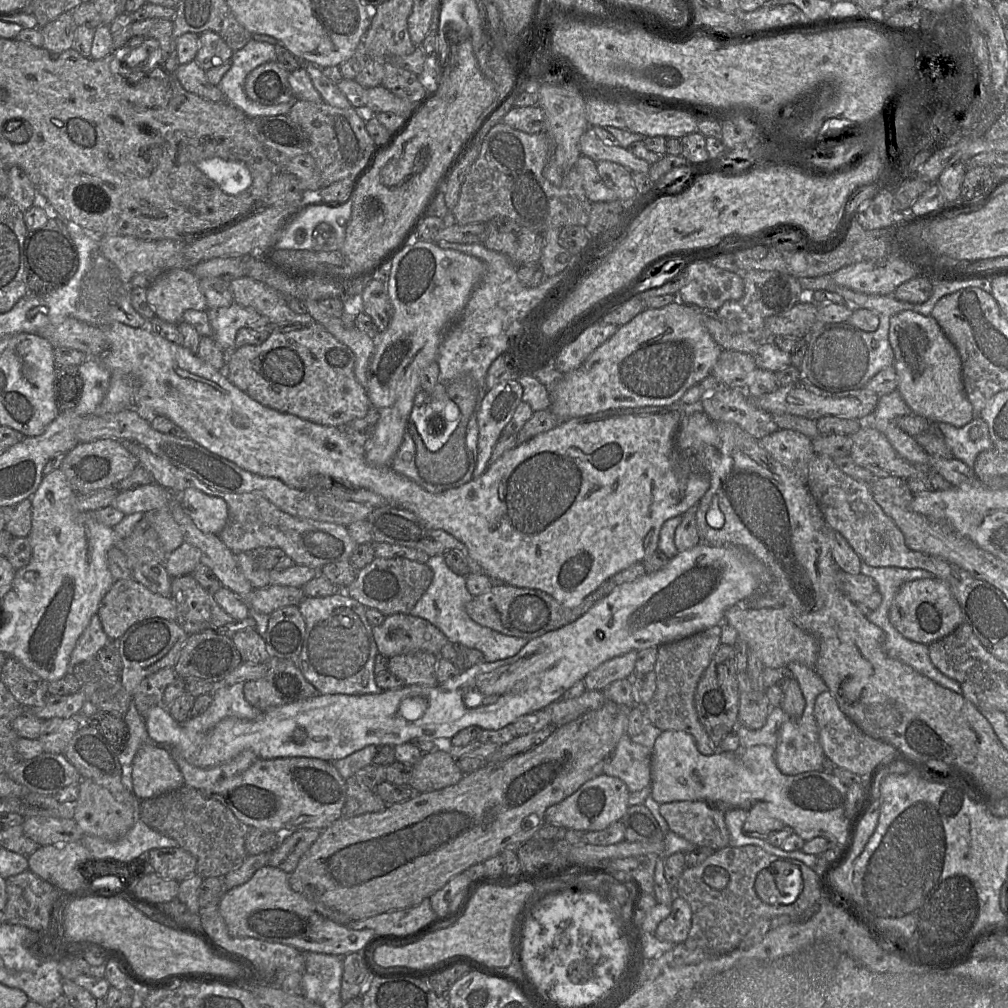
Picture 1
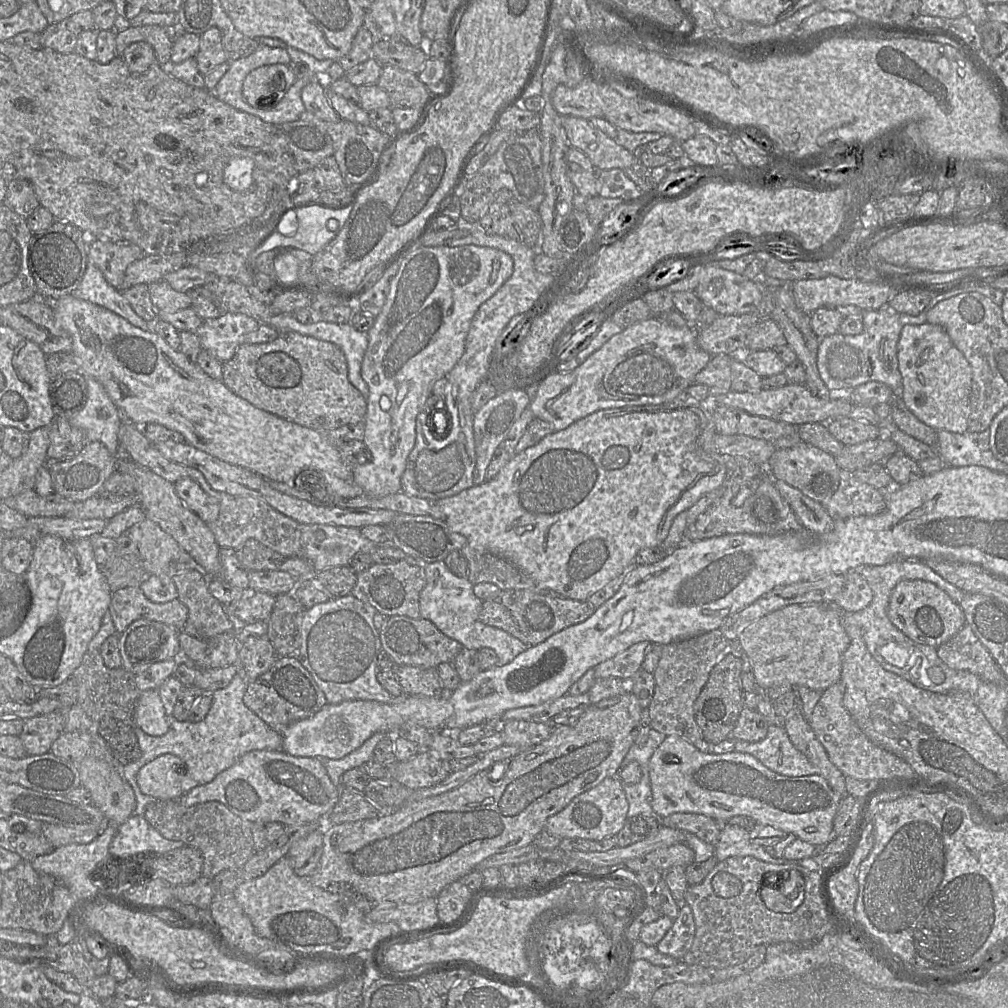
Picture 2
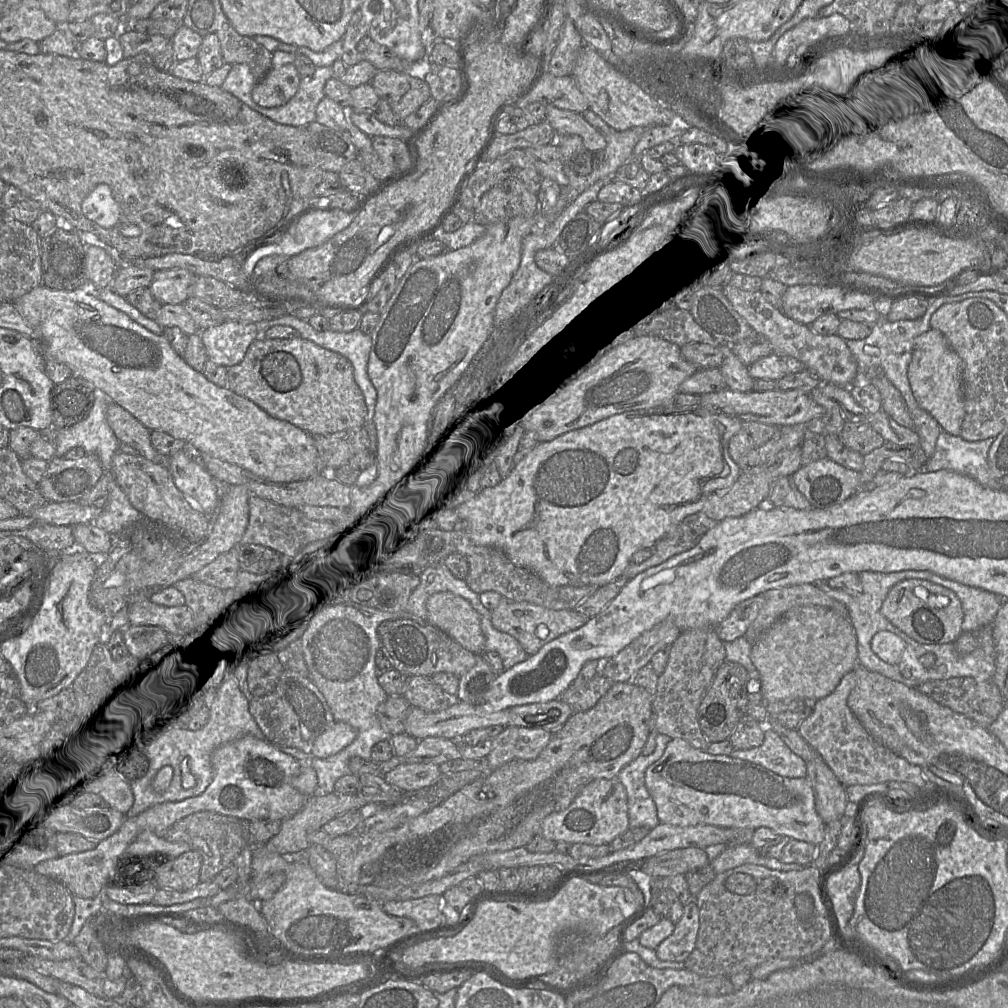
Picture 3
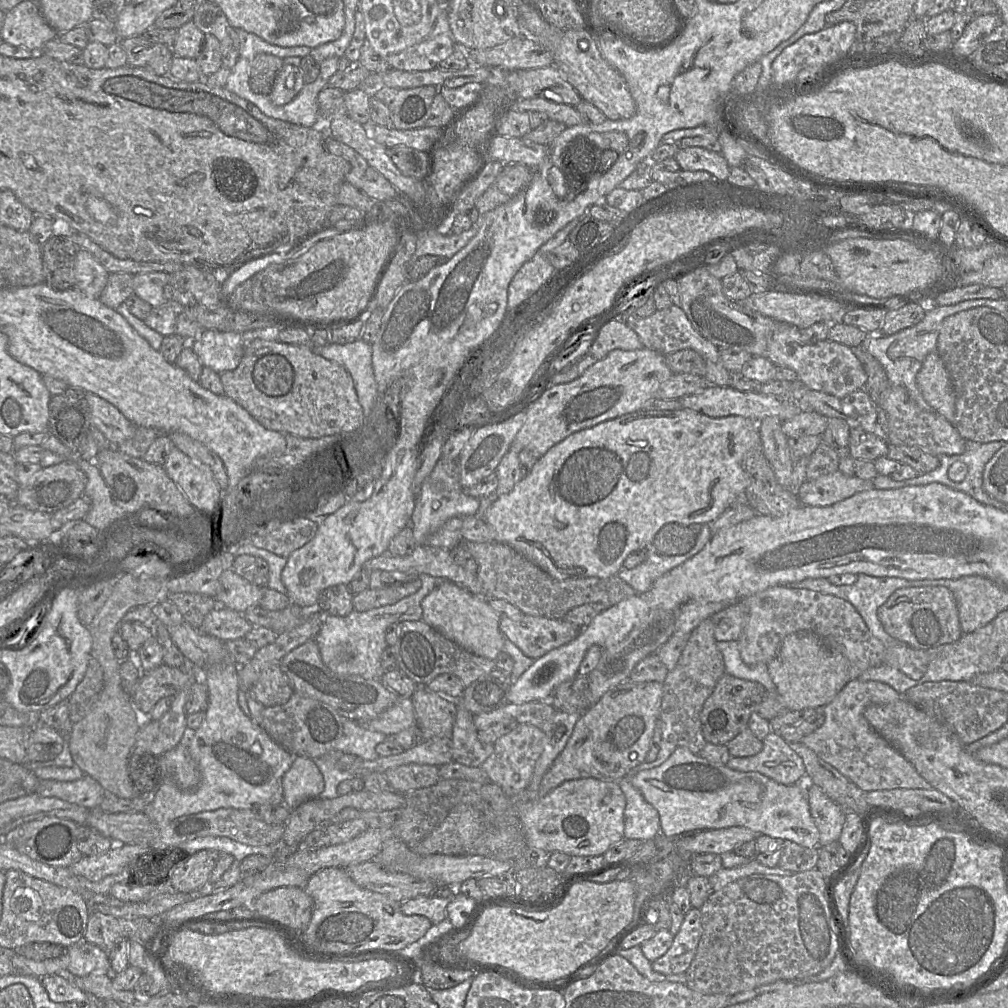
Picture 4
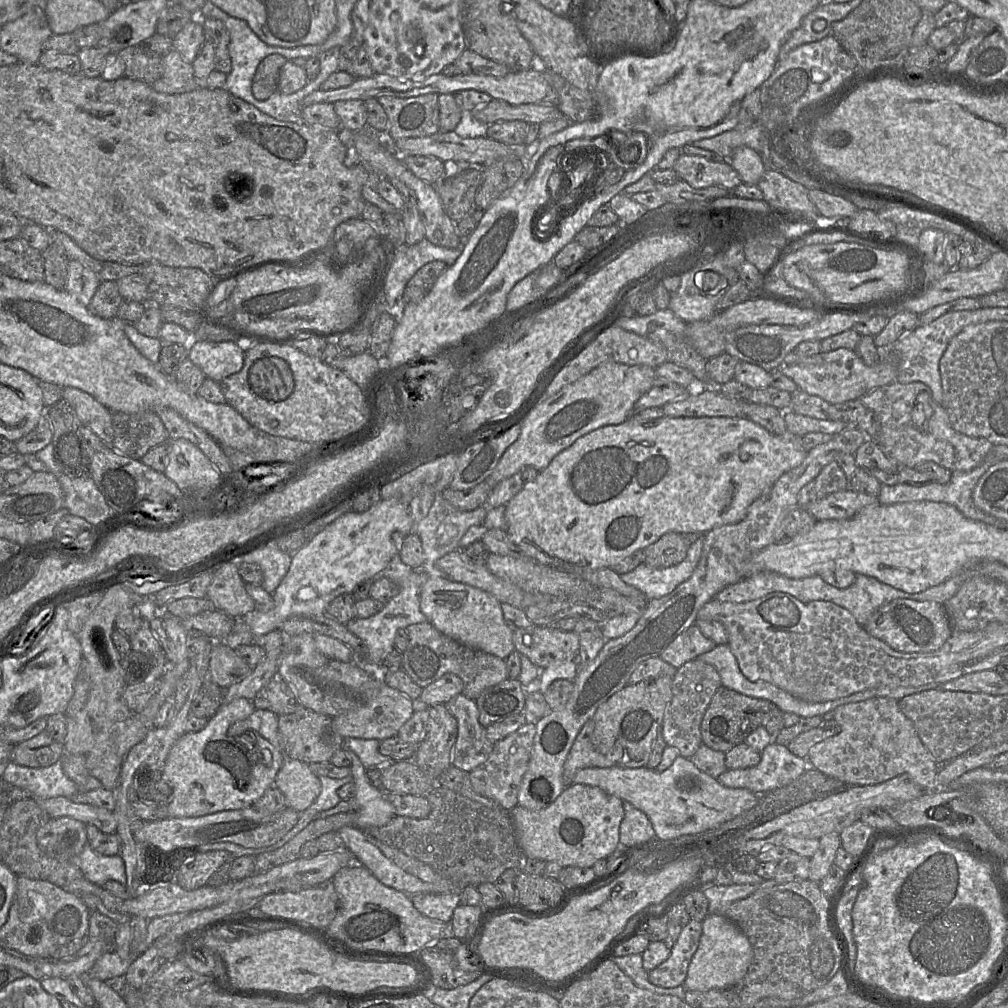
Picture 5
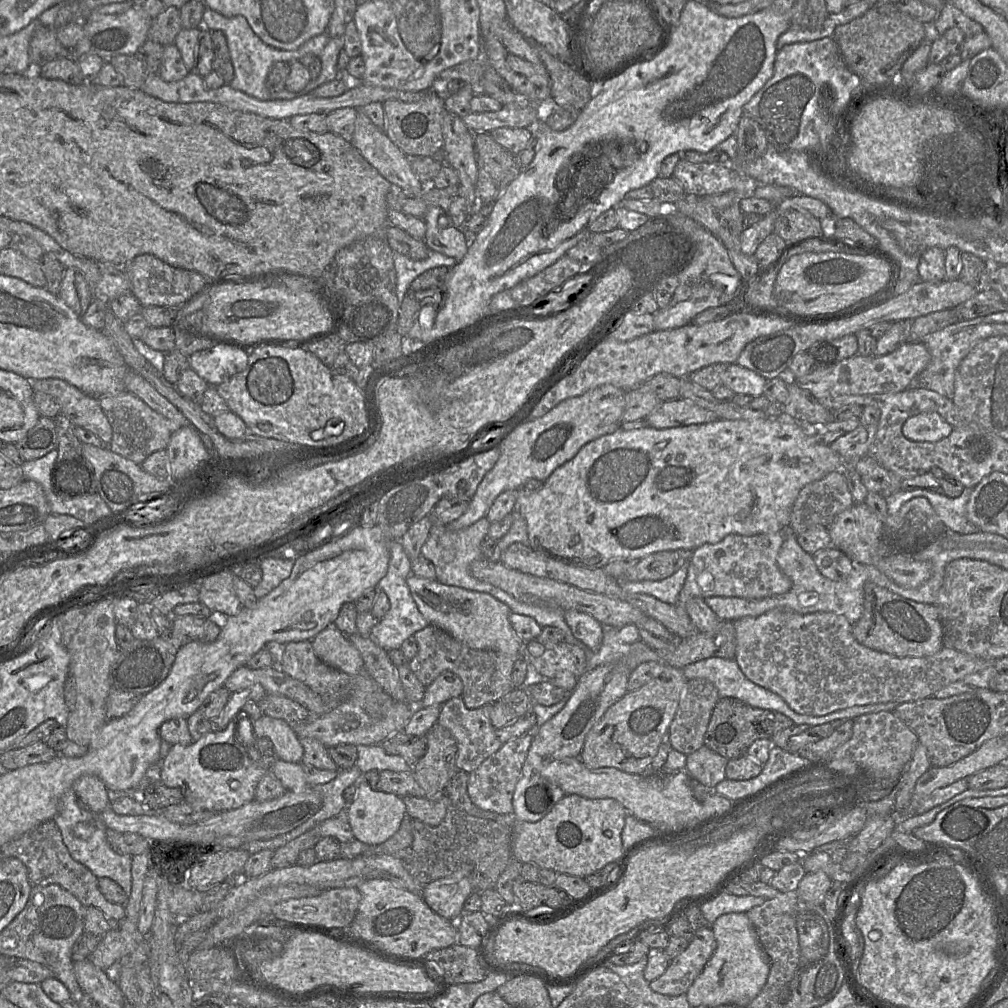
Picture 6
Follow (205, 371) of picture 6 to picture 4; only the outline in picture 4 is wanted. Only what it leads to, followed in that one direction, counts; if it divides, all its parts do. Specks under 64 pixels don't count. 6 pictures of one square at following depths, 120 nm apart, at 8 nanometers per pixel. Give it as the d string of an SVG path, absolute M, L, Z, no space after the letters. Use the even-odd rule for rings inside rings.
M203 330L194 341L188 341L201 364L218 374L236 369L242 359L246 342L237 332Z

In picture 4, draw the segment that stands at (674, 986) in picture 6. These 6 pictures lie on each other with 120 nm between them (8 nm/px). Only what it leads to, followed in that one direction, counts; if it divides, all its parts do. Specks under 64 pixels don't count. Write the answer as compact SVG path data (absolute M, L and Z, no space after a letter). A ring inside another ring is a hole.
M692 907L684 915L667 952L651 963L653 970L661 974L685 973L695 956L701 934L701 912Z

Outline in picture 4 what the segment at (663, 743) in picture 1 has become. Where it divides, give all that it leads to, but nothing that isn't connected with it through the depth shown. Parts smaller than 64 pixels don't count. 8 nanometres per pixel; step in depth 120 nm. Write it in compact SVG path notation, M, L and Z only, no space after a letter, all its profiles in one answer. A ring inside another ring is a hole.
M678 746L660 766L638 772L631 777L632 785L659 814L660 834L668 838L704 830L744 826L757 834L789 840L807 848L818 848L819 831L810 814L808 802L808 781L806 775L798 784L780 784L758 772L740 772L726 765L714 763L692 753L686 747Z

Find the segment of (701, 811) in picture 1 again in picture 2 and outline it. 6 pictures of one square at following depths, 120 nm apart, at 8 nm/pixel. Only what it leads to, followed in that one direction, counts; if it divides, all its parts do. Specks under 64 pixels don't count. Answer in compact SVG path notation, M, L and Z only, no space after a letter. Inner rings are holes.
M673 813L661 819L661 825L695 834L702 841L716 845L721 833L721 823L697 813Z

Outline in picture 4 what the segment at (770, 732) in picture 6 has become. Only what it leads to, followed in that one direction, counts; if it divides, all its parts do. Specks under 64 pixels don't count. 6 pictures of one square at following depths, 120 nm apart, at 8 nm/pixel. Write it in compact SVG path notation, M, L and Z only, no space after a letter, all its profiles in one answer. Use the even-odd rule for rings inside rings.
M724 673L706 699L700 713L701 730L705 741L715 745L726 745L748 727L751 714L757 712L765 695L766 689L761 684Z

